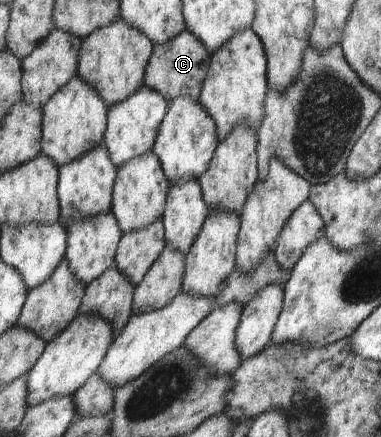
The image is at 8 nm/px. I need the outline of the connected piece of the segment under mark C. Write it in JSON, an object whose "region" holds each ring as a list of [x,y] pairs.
{"region":[[[185,29],[181,36],[173,38],[169,44],[154,46],[153,56],[145,73],[144,85],[164,95],[168,99],[168,104],[185,96],[201,100],[211,61],[212,54],[209,54],[209,50],[189,30]]]}

